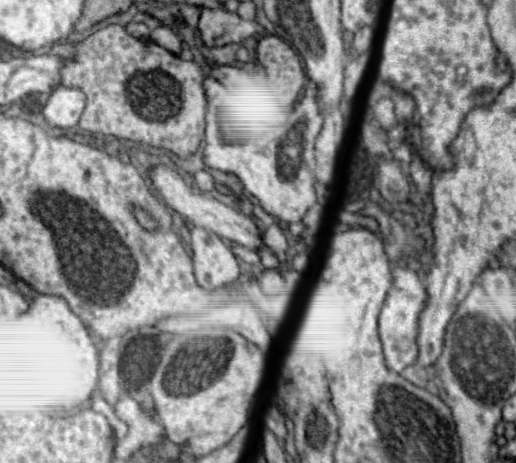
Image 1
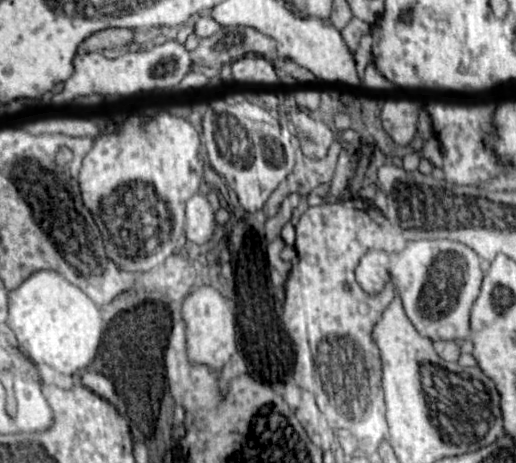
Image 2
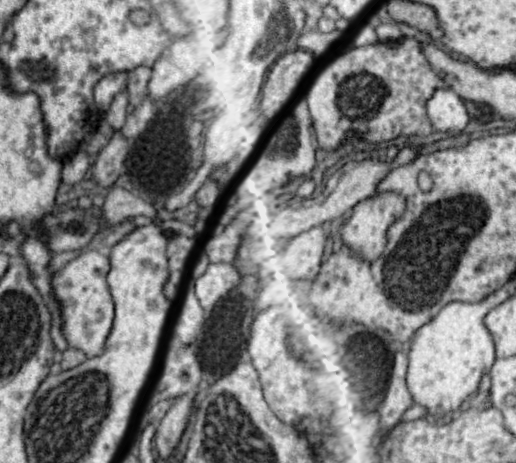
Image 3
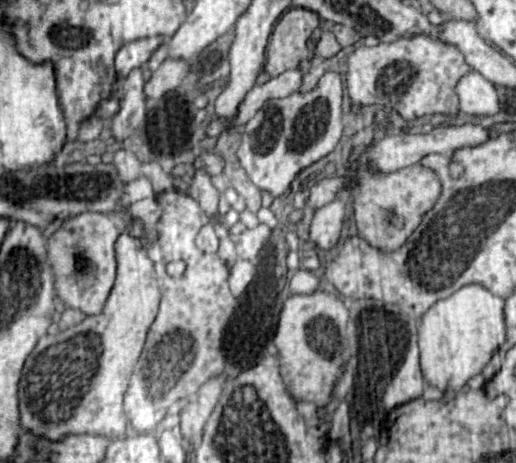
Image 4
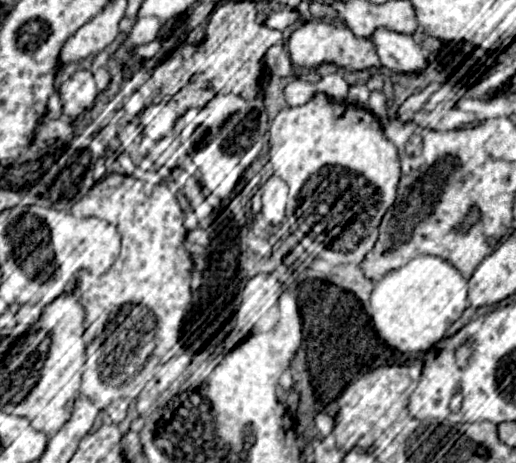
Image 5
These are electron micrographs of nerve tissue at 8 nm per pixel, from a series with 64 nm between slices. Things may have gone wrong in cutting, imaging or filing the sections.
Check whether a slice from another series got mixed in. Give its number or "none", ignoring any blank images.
none

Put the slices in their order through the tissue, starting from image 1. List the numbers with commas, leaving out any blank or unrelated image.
1, 3, 4, 2, 5

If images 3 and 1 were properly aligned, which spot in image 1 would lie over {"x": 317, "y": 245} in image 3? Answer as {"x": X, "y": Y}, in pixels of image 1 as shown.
{"x": 201, "y": 245}

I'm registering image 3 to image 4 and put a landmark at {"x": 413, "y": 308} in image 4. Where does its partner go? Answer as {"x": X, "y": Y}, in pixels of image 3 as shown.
{"x": 400, "y": 326}

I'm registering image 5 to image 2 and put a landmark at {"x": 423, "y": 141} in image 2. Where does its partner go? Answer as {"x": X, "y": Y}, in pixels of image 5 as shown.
{"x": 53, "y": 119}

